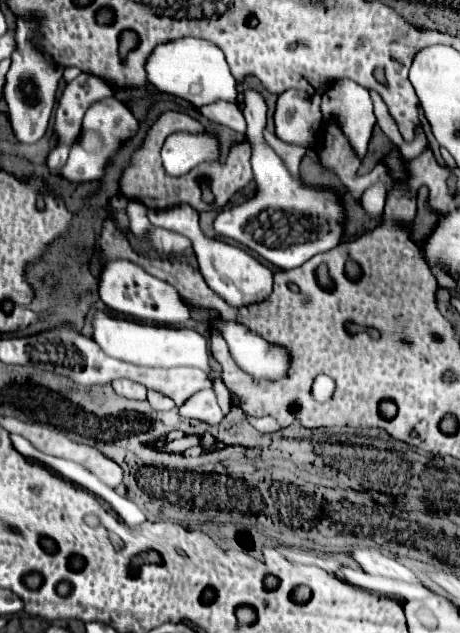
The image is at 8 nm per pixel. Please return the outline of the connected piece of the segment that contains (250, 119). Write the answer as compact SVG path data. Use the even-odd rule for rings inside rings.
M249 88L243 92L243 116L247 120L247 140L251 142L253 156L251 166L253 178L257 182L255 198L220 211L213 222L217 235L233 240L249 250L257 252L267 262L289 270L307 262L319 252L327 252L339 244L343 232L343 208L333 192L311 190L303 182L293 180L281 158L263 140L265 112L267 104L261 92ZM265 196L265 210L261 210L261 200ZM251 230L251 234L243 234Z

